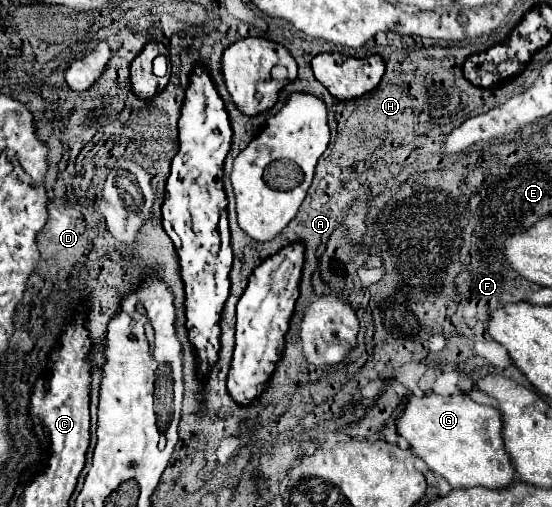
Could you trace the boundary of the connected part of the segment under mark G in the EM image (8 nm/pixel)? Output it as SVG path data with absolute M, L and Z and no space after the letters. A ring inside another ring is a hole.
M431 392L421 398L411 394L397 418L397 432L409 442L411 452L423 458L431 472L443 476L453 488L505 488L515 478L515 470L503 448L499 410L477 404L465 394L439 396Z

